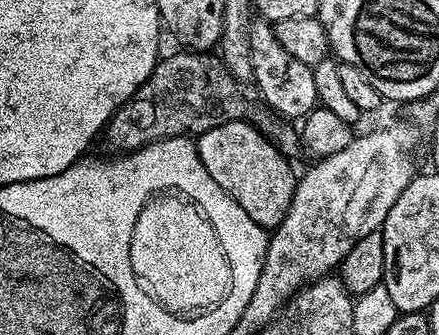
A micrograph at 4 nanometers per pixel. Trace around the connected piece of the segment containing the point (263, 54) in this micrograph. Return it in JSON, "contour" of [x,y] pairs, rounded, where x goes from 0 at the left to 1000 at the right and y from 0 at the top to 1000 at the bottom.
{"contour":[[[608,69],[574,72],[567,104],[567,179],[576,185],[576,254],[590,263],[597,310],[647,355],[688,355],[722,319],[722,260],[713,251],[711,197],[658,164],[631,119],[624,84]]]}

